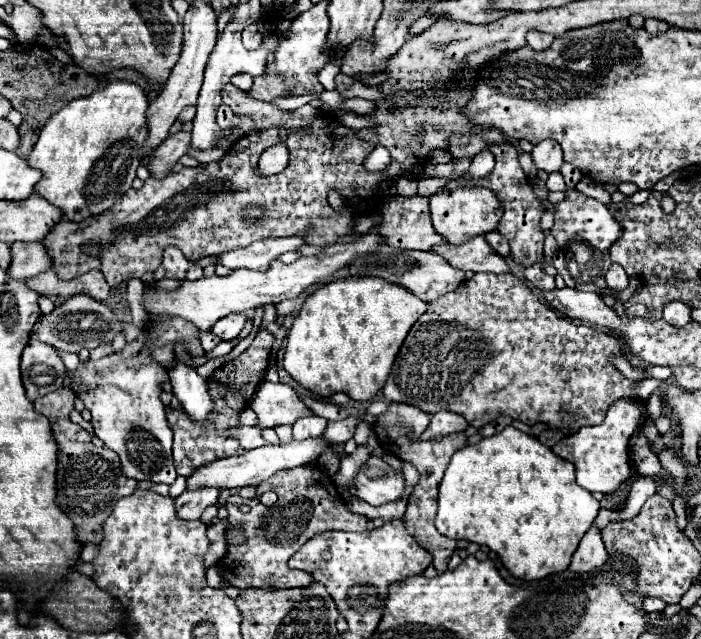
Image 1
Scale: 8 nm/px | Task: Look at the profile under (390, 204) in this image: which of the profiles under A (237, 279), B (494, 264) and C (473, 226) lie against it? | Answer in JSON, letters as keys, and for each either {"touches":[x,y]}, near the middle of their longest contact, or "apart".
{"A":{"touches":[380,237]},"B":{"touches":[436,245]},"C":{"touches":[432,223]}}

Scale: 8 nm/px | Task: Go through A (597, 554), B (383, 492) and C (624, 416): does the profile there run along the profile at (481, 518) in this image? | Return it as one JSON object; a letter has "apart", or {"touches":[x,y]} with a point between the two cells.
{"A":{"touches":[578,545]},"B":"apart","C":{"touches":[574,470]}}

